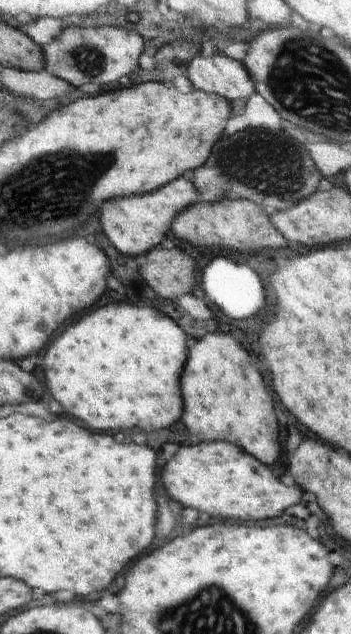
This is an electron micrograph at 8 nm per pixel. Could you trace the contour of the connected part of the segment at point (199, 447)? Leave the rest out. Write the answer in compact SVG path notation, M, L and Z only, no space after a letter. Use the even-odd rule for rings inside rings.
M200 442L200 444L182 445L176 455L162 472L162 482L168 494L184 506L208 512L220 518L236 520L260 520L280 516L286 508L302 500L302 490L298 485L282 484L276 474L258 462L254 456L246 454L238 444L228 442ZM260 496L262 496L262 514L260 514Z

